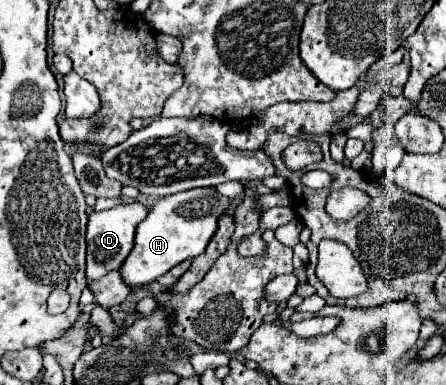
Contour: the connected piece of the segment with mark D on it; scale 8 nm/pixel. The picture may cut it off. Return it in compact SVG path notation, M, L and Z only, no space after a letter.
M135 201L129 205L117 205L107 211L93 211L87 223L87 277L101 279L113 269L119 269L125 261L125 255L133 249L133 237L137 225L147 217L149 207Z

